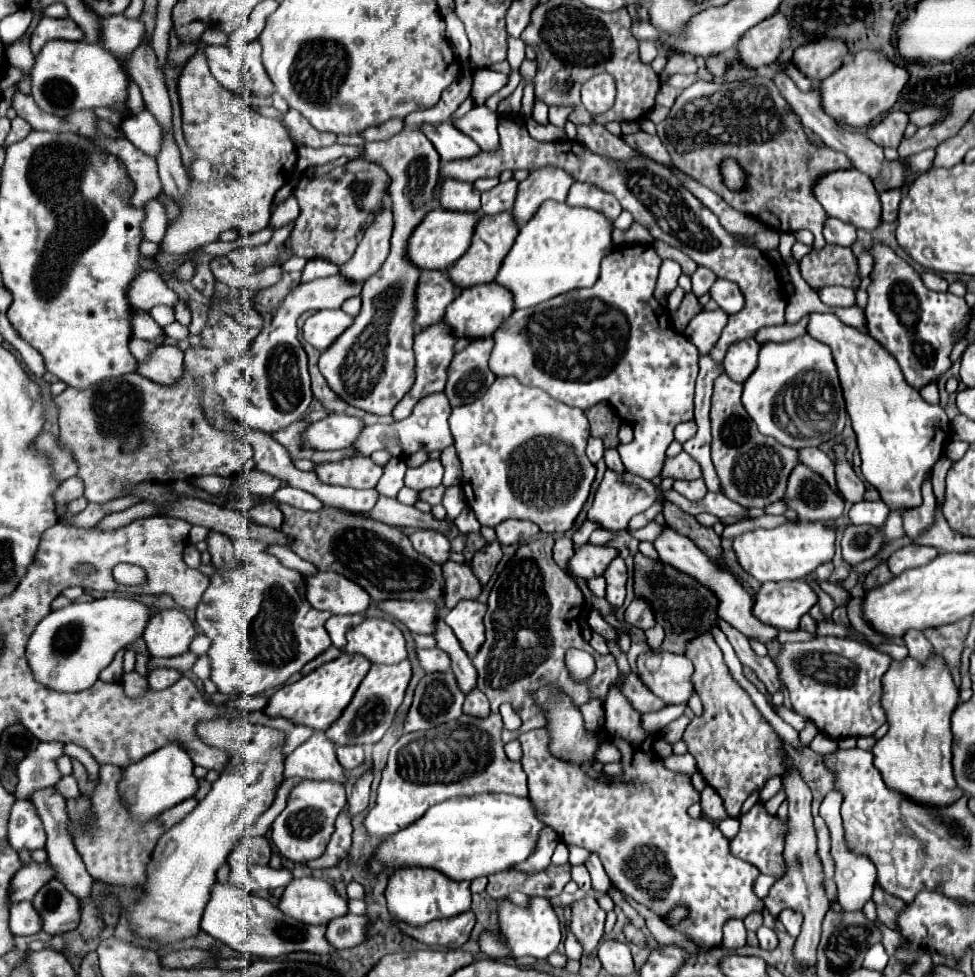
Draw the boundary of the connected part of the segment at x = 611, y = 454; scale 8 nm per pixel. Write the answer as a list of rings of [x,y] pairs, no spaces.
[[[608,449],[608,451],[604,451],[604,461],[606,461],[608,469],[616,471],[618,475],[624,475],[624,473],[626,473],[626,467],[624,467],[624,463],[620,461],[620,455],[618,455],[616,449]]]

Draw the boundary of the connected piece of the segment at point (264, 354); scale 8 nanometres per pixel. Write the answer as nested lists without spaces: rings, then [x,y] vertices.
[[[340,273],[298,285],[282,301],[272,323],[252,341],[246,355],[230,359],[216,369],[216,391],[222,399],[218,409],[228,417],[238,419],[244,427],[260,429],[264,433],[274,433],[298,421],[312,401],[312,391],[308,359],[298,341],[296,321],[310,309],[338,309],[346,299],[360,295],[362,287],[354,285],[356,283],[348,283]]]

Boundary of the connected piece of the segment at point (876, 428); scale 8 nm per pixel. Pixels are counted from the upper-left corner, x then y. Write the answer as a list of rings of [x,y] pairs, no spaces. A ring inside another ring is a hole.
[[[810,313],[806,331],[832,349],[846,411],[852,419],[862,457],[864,479],[880,491],[882,501],[888,503],[890,509],[900,511],[920,505],[920,485],[944,451],[944,443],[950,439],[944,409],[926,403],[920,393],[904,381],[900,365],[882,343],[842,323],[834,313]],[[942,425],[944,441],[936,441],[942,433]]]

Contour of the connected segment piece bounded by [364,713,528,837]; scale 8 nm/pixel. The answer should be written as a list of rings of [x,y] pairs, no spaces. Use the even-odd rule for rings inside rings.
[[[490,713],[490,717],[486,719],[462,715],[458,723],[452,723],[448,727],[430,729],[430,737],[426,731],[402,735],[390,749],[390,757],[382,771],[382,781],[378,785],[376,805],[370,807],[368,813],[364,815],[366,831],[376,837],[388,837],[408,827],[410,823],[414,823],[420,815],[426,813],[428,807],[442,803],[446,799],[452,799],[452,797],[472,797],[472,795],[484,795],[484,793],[508,793],[516,797],[528,797],[526,773],[520,761],[510,761],[506,757],[504,745],[500,741],[500,729],[502,729],[500,715]]]

